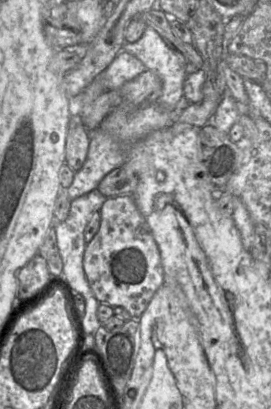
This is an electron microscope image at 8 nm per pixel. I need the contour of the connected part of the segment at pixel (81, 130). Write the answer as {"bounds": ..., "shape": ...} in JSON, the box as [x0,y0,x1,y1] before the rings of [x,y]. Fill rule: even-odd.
{"bounds":[65,114,90,171],"shape":[[[72,114],[67,130],[65,162],[74,171],[79,171],[88,154],[90,132],[78,114]]]}

